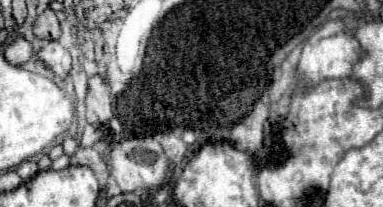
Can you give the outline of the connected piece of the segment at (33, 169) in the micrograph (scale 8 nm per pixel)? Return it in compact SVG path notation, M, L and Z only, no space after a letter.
M24 161L17 167L16 172L23 180L28 180L38 172L38 165L33 161Z

